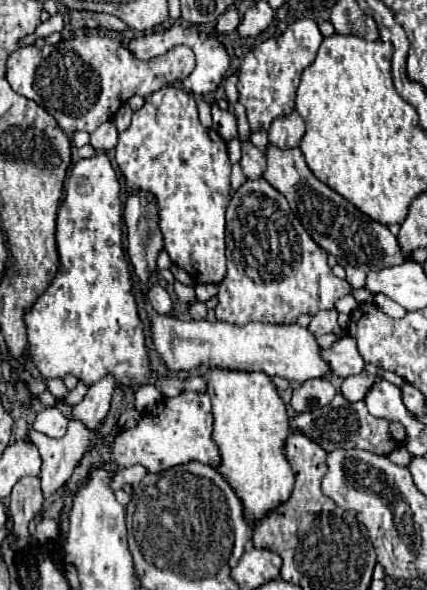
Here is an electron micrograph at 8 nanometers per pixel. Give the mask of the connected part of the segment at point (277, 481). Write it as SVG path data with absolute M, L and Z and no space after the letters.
M207 368L205 384L213 402L213 440L221 450L221 468L217 470L243 500L245 516L253 526L255 520L285 502L293 490L293 472L283 454L283 444L289 436L285 404L271 378L261 372Z

